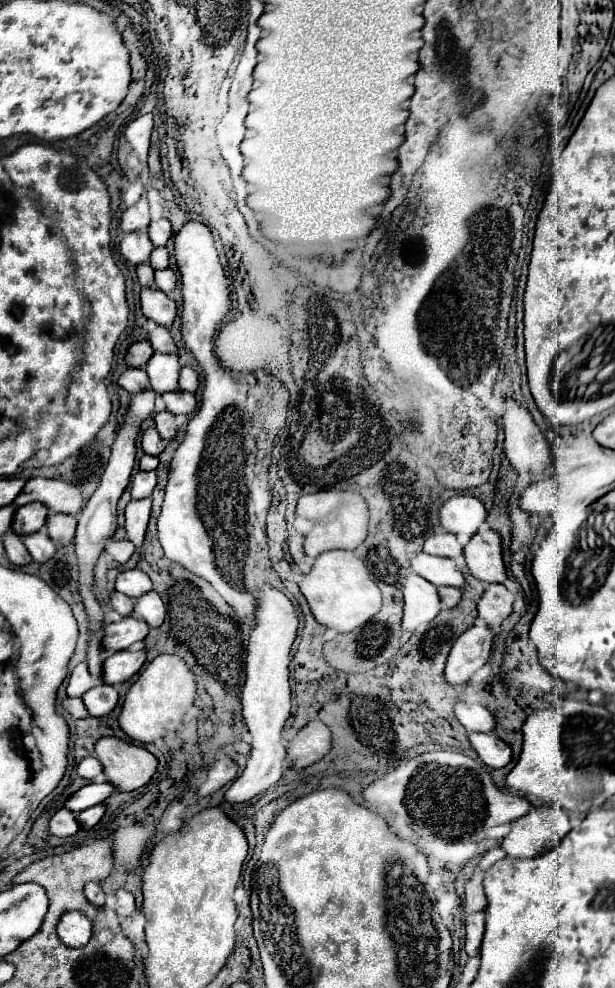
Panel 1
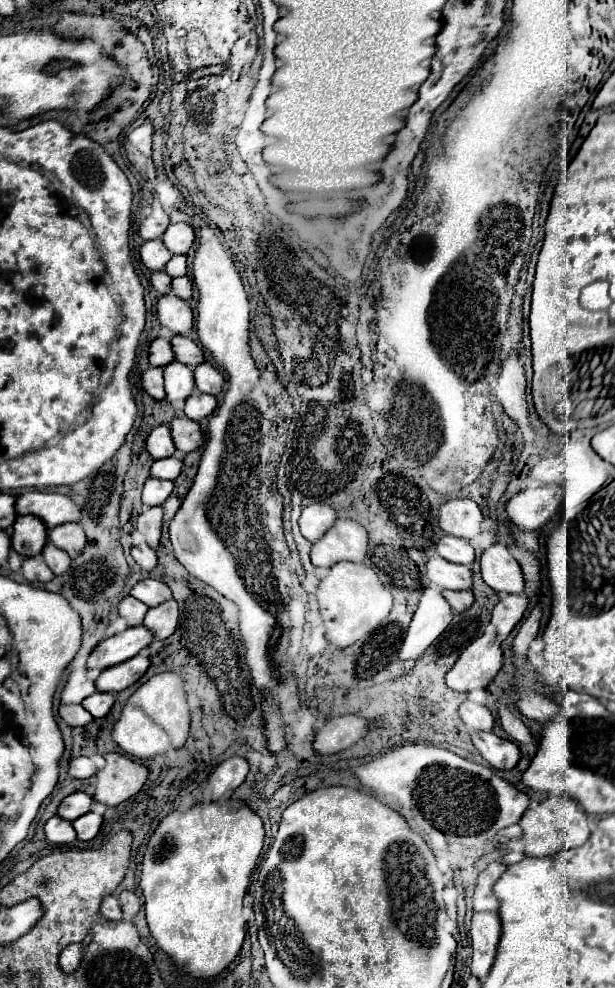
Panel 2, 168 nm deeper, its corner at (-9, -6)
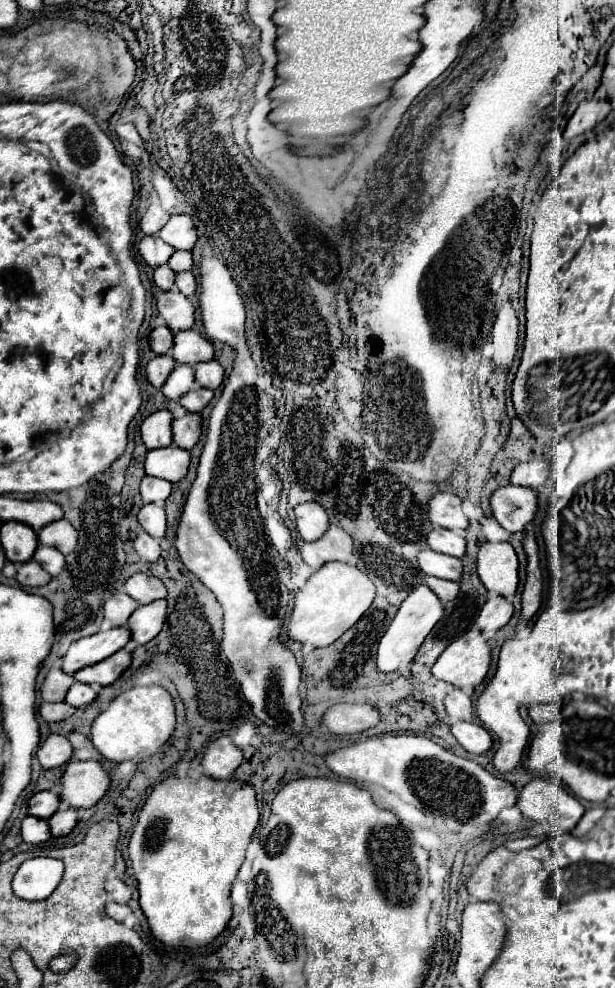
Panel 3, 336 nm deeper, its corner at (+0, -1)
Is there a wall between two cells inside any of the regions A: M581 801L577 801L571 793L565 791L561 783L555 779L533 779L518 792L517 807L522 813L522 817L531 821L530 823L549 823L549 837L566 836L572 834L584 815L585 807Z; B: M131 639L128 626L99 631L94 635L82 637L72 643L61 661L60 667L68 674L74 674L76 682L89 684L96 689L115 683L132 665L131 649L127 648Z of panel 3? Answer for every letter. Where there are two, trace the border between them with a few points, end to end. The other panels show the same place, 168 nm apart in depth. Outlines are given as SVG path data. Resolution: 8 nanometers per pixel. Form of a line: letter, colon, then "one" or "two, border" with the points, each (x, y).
A: one
B: two, border (126, 648), (117, 650), (109, 657), (93, 665), (85, 666), (73, 673)

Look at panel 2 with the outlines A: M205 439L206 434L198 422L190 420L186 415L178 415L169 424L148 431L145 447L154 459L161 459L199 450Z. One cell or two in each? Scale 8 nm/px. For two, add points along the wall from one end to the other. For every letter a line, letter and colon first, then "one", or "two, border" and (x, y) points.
A: two, border (169, 424), (170, 435), (178, 453)

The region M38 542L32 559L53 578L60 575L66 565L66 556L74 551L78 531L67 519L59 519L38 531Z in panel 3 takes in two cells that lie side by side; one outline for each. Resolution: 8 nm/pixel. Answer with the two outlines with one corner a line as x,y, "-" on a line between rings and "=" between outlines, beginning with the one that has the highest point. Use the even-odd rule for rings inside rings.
59,519
54,523
48,523
38,531
38,542
43,545
55,547
67,556
74,551
78,542
78,531
67,521
=
40,543
36,547
32,559
39,563
39,566
43,567
51,575
51,578
60,575
66,565
66,556
61,551

